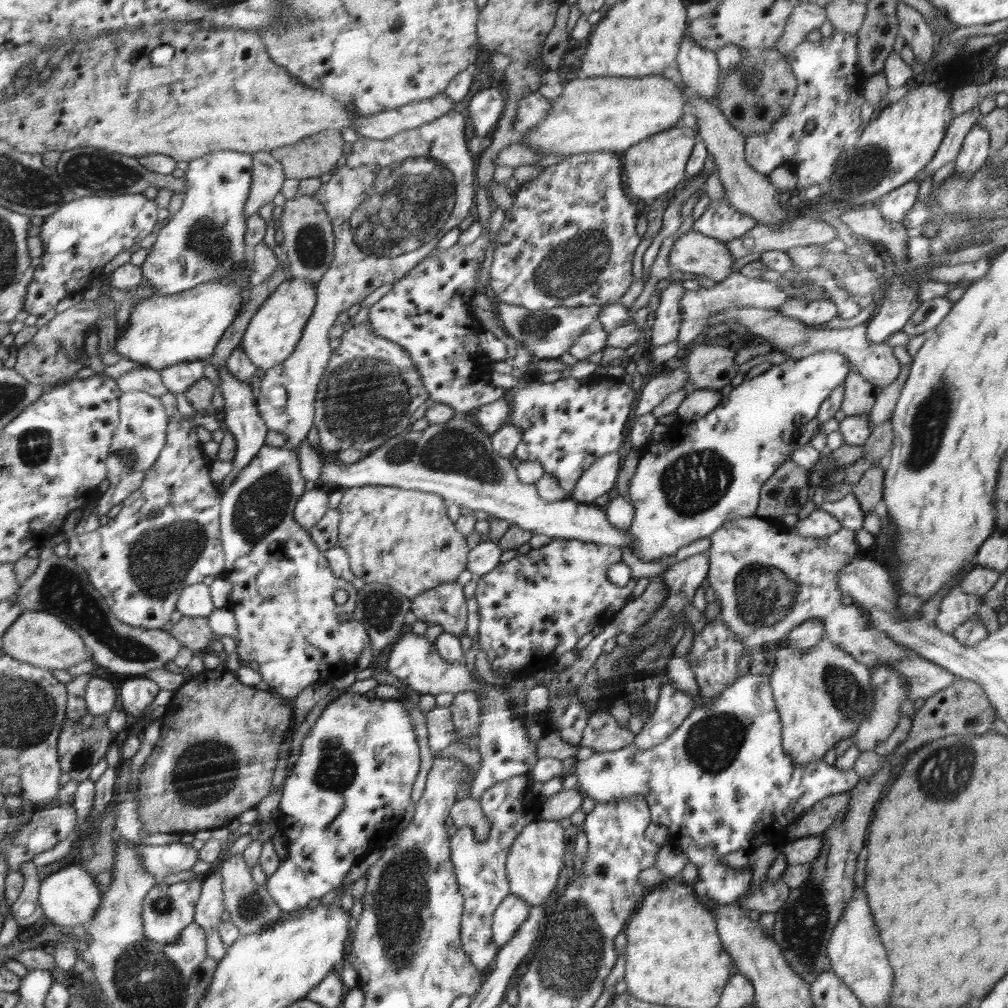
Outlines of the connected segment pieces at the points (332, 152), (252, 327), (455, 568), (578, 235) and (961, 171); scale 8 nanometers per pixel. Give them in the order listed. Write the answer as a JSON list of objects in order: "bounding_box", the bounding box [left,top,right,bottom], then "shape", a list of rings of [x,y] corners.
[{"bounding_box":[272,131,344,178],"shape":[[[326,131],[310,135],[288,147],[272,151],[284,166],[287,178],[316,178],[330,172],[344,150],[344,140],[340,131]]]},{"bounding_box":[243,277,317,371],"shape":[[[293,277],[287,279],[263,302],[247,326],[243,343],[248,358],[258,367],[267,371],[284,363],[297,348],[309,319],[312,318],[314,304],[317,304],[316,290],[310,281]]]},{"bounding_box":[337,485,469,600],"shape":[[[383,485],[351,487],[344,492],[337,510],[341,517],[338,526],[339,547],[349,556],[351,571],[366,583],[388,585],[412,600],[442,583],[455,582],[467,569],[469,544],[466,544],[464,535],[454,530],[454,524],[446,516],[444,500],[439,495]]]},{"bounding_box":[489,151,640,310],"shape":[[[614,151],[567,155],[557,164],[544,167],[543,171],[537,177],[525,182],[515,191],[514,202],[505,211],[502,228],[496,234],[494,262],[492,262],[492,269],[490,270],[491,278],[489,279],[490,294],[499,302],[520,304],[524,308],[533,310],[554,307],[606,306],[619,302],[630,284],[636,280],[632,276],[633,256],[634,252],[636,252],[636,246],[640,242],[640,236],[636,234],[636,216],[638,216],[638,208],[632,204],[632,200],[624,192],[624,186],[622,186],[622,166],[620,166],[620,158],[614,156]]]},{"bounding_box":[954,124,991,177],"shape":[[[976,124],[966,135],[962,148],[955,158],[954,175],[971,177],[977,168],[989,158],[991,137],[980,124]]]}]

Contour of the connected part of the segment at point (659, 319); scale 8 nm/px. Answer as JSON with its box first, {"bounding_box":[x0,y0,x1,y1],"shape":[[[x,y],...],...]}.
{"bounding_box":[648,281,686,348],"shape":[[[673,281],[661,292],[660,303],[655,310],[653,327],[648,335],[649,348],[664,346],[676,338],[681,338],[681,298],[686,289],[678,281]]]}

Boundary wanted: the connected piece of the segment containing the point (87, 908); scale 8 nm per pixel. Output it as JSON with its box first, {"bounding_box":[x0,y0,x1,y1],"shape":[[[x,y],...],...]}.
{"bounding_box":[41,864,105,926],"shape":[[[82,864],[72,865],[52,873],[43,880],[41,886],[41,905],[45,914],[55,923],[63,926],[78,926],[97,915],[104,903],[105,892],[100,889],[96,875],[88,872]]]}

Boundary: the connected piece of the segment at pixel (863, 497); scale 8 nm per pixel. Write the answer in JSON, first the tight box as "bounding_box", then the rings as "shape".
{"bounding_box":[852,464,885,516],"shape":[[[880,464],[871,465],[871,468],[866,470],[862,479],[858,483],[853,484],[852,494],[856,496],[860,510],[864,516],[868,513],[874,513],[876,505],[883,500],[884,487],[883,480],[885,472]]]}

